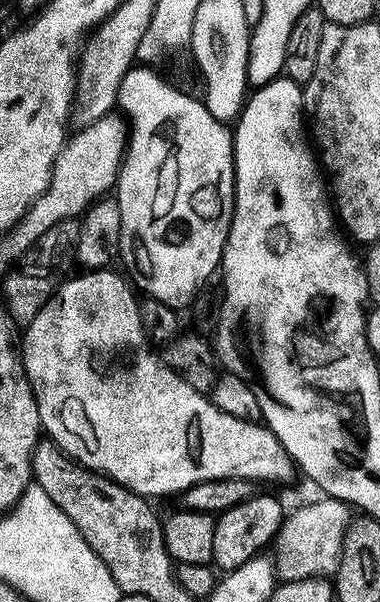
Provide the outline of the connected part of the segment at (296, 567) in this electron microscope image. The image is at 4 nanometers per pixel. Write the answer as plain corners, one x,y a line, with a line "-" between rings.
328,496
320,499
322,502
313,502
310,506
301,506
293,515
284,519
280,534
275,539
275,551
277,550
277,558
275,557
275,565
278,575
286,582
298,582
299,580
307,580
308,578
332,579
336,575
337,570
341,567
341,557
343,556
343,544
345,537
349,531
349,527
355,521
355,514
350,507
344,502
335,500

